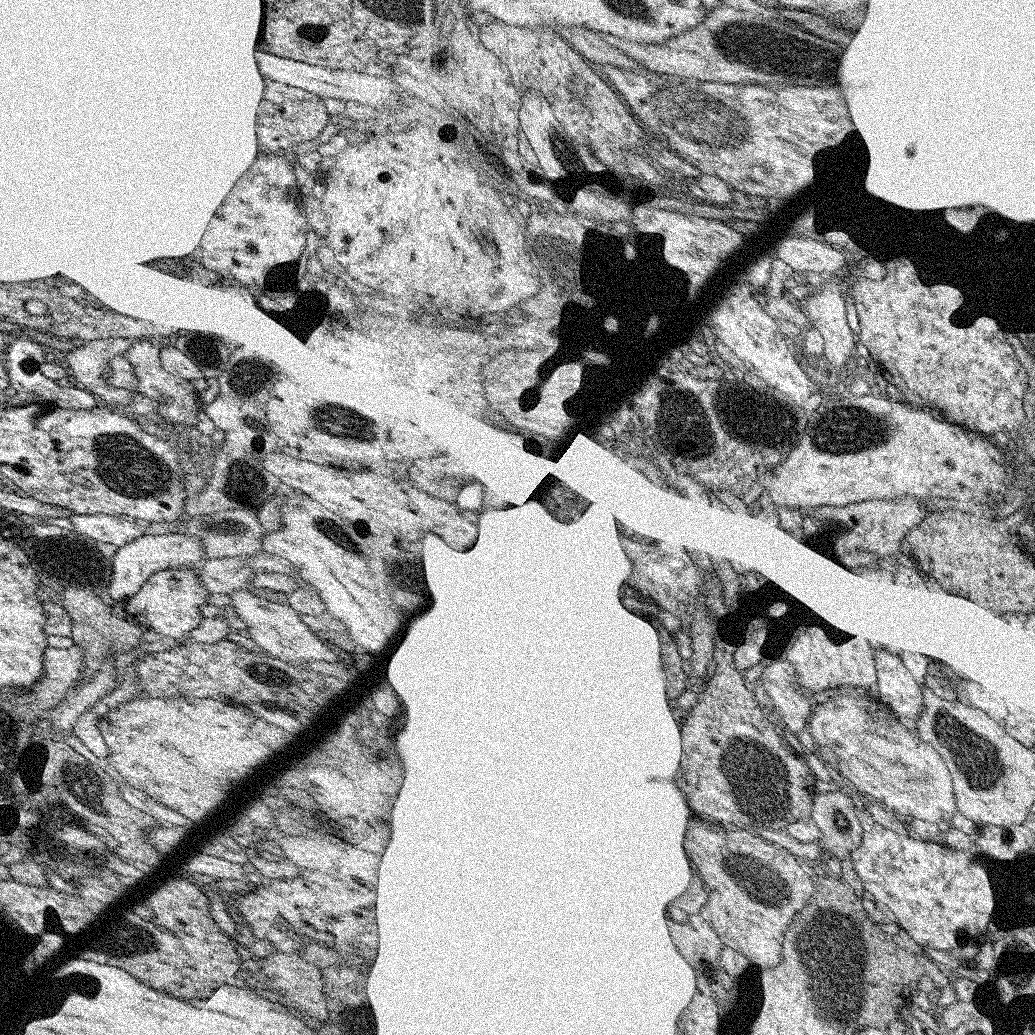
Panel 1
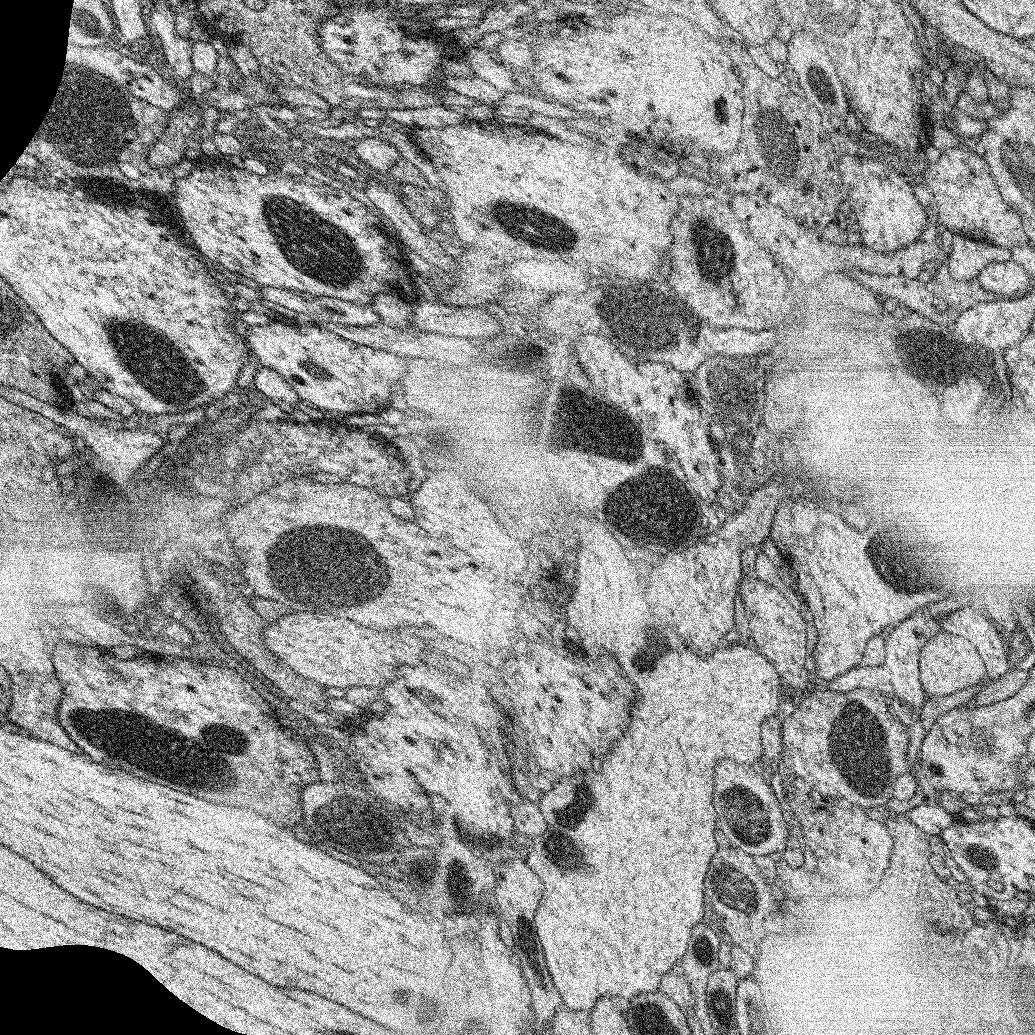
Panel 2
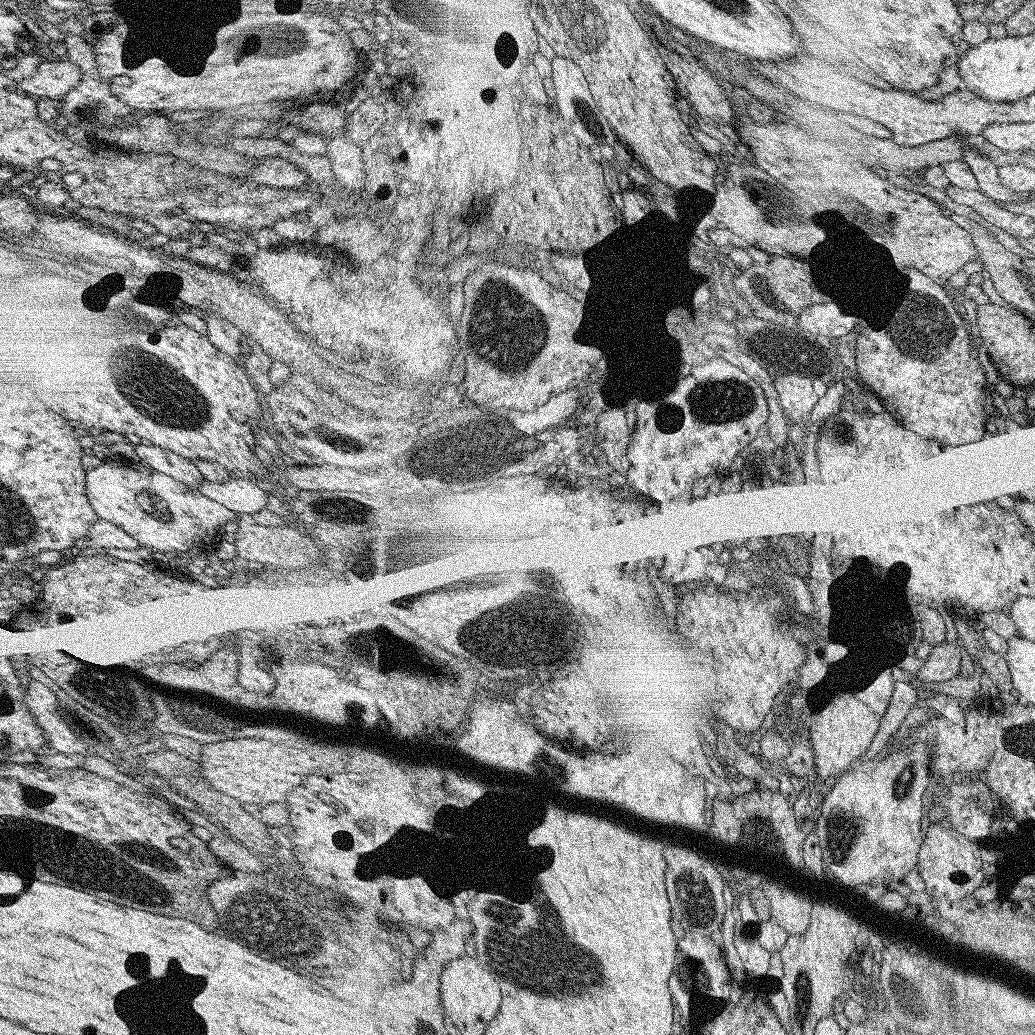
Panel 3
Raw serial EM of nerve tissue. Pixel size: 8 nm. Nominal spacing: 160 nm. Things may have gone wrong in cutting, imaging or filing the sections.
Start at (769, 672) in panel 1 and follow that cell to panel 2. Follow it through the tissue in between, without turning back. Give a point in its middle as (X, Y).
(900, 678)

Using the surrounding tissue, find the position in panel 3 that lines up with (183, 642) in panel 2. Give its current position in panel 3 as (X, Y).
(87, 762)

